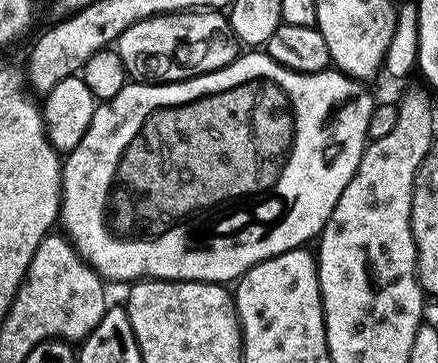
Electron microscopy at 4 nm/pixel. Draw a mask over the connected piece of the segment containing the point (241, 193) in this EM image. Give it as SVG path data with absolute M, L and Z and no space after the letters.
M243 52L238 58L233 59L225 68L214 70L208 74L202 74L196 78L190 78L184 82L165 82L162 84L148 84L146 82L132 81L130 84L121 88L117 96L113 96L110 102L104 102L96 105L93 112L93 120L77 148L70 151L65 158L65 218L67 214L67 226L71 229L70 237L73 239L73 245L79 254L85 259L87 265L91 266L99 274L100 278L115 282L134 283L139 279L147 280L170 280L172 282L217 282L220 284L234 283L249 268L253 268L259 262L269 260L281 252L298 250L308 245L307 241L318 239L322 234L333 208L337 208L337 200L341 200L341 192L345 192L345 184L353 180L357 168L361 164L361 156L367 149L369 131L371 128L371 118L377 109L377 101L366 90L364 83L358 78L351 78L350 75L343 73L341 70L328 68L317 72L316 74L302 74L296 70L285 68L281 64L273 61L266 52Z

